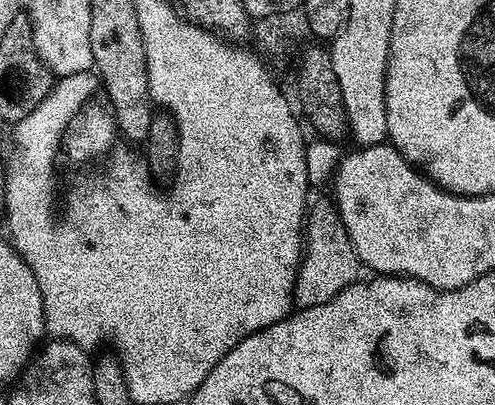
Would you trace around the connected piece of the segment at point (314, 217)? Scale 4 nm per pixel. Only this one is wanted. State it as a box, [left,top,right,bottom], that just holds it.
[294,200,360,309]

